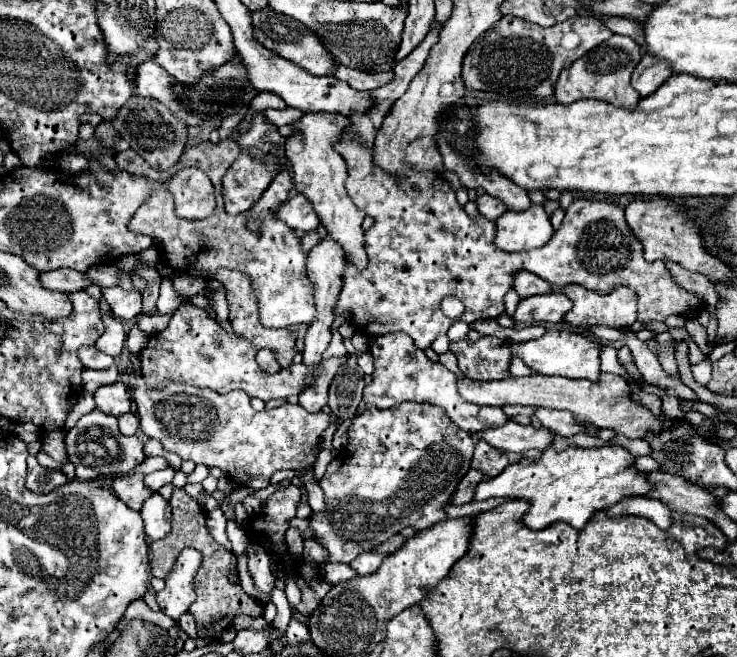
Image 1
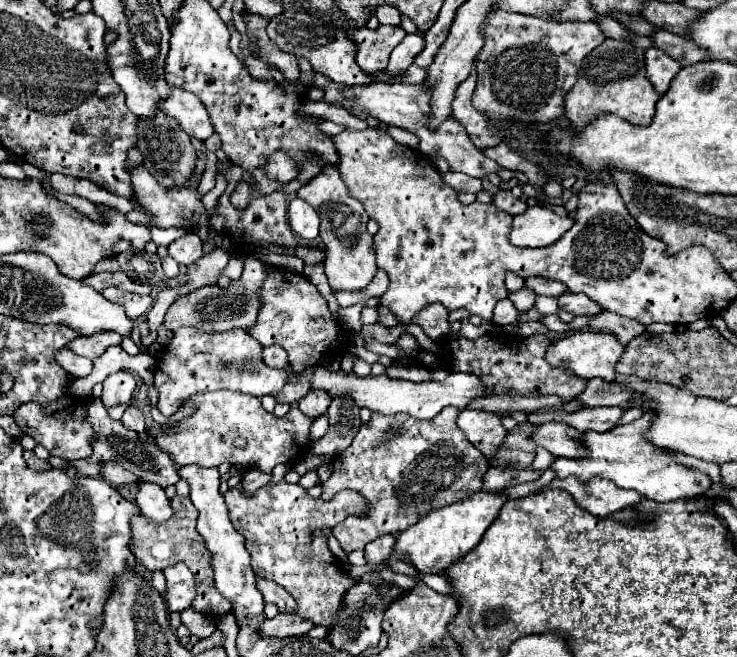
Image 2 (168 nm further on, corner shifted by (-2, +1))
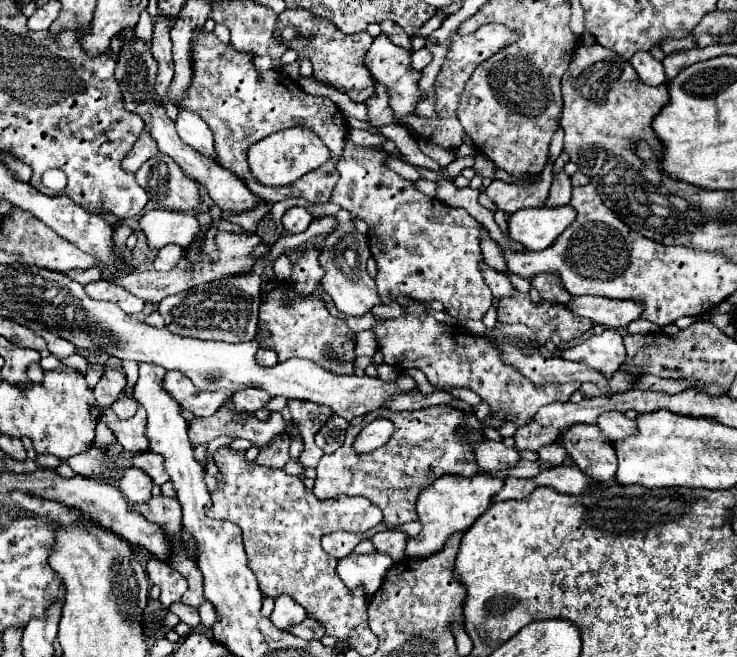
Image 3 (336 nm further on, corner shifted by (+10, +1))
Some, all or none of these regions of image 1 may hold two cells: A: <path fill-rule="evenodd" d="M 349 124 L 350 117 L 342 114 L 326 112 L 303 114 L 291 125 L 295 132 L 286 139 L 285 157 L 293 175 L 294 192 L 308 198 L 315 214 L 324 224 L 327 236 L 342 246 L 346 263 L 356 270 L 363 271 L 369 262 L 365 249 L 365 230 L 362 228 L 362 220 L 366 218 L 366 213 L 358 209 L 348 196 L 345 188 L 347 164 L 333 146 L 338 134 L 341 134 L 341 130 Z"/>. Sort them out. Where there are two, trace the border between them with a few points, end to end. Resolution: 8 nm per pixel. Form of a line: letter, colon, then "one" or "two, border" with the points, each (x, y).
A: one

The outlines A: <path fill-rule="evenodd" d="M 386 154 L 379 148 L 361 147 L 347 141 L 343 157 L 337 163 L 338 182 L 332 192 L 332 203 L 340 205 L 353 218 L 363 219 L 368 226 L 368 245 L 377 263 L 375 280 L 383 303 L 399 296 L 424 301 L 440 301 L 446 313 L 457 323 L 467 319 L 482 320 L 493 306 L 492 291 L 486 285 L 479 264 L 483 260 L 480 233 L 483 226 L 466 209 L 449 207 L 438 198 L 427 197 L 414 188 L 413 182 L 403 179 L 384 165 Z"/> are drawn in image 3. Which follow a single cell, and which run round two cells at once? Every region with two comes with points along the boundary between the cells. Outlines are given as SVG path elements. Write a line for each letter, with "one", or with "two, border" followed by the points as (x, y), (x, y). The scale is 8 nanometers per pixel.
A: one

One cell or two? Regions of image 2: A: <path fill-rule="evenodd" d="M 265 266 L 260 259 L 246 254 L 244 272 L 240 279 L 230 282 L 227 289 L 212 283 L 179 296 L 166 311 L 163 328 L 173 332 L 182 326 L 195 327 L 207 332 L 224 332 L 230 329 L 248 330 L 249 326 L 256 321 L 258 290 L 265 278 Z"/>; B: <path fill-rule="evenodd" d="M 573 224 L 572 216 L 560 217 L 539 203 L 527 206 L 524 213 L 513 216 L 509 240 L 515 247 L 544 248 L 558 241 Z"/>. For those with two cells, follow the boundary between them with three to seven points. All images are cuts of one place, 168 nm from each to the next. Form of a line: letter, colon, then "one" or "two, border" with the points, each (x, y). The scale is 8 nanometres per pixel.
A: one
B: one

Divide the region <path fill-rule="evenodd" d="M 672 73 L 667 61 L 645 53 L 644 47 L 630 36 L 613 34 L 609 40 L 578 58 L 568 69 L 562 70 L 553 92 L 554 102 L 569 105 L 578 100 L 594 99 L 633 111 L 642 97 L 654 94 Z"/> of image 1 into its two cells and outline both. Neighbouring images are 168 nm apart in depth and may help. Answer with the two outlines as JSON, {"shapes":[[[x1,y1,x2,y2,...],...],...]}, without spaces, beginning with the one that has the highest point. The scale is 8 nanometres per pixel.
{"shapes":[[[613,34,609,40,578,58,568,69,562,70,553,92,554,102,569,105,578,100,594,99,608,102,616,108,633,111,642,95,633,88,631,76,642,60,643,53,644,47,638,45,630,36]],[[644,52,631,76,631,84,642,97,650,96,672,76,672,73,671,65,667,61,661,61]]]}

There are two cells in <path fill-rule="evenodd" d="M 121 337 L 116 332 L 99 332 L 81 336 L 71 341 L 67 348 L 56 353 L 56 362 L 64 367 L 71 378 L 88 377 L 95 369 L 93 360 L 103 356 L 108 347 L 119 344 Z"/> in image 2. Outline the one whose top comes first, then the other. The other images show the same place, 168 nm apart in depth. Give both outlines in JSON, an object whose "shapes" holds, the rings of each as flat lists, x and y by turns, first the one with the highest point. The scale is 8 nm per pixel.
{"shapes":[[[99,332,95,335,81,336,71,341,67,349,82,357,95,360,103,356,108,347,119,344,121,337,116,332]],[[62,349,56,353,56,362,59,362,61,367,64,367,71,378,88,377,92,370,95,369,93,360,88,357,82,357,70,351,70,349]]]}

